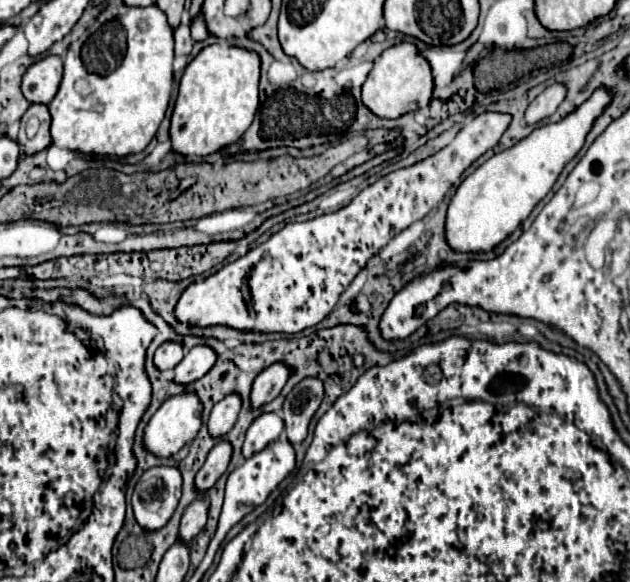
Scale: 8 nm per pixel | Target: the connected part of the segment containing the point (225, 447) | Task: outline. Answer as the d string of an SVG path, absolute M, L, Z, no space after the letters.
M219 440L213 450L209 452L205 464L201 466L201 470L195 476L195 488L199 492L207 492L209 488L215 486L215 482L219 480L219 476L227 470L231 460L231 444L225 440Z

